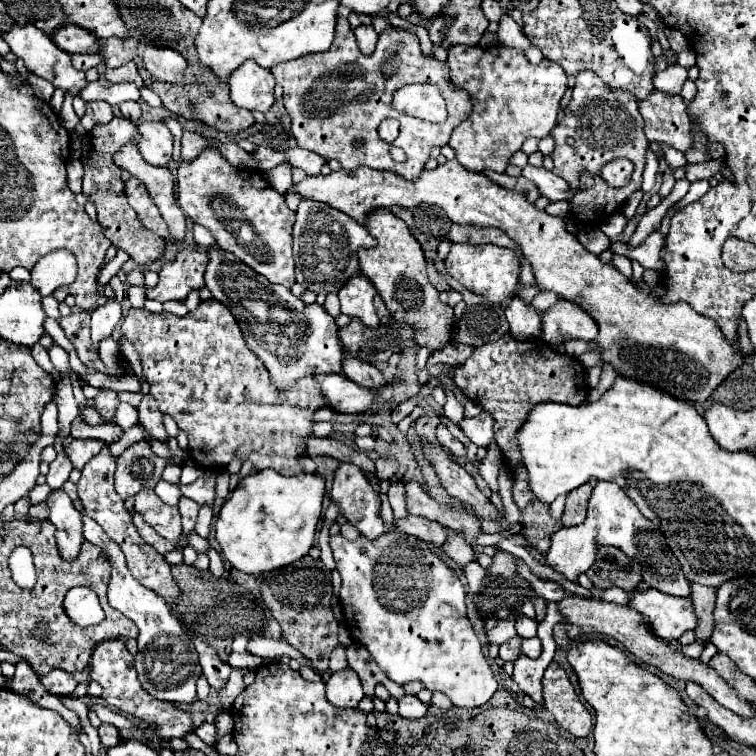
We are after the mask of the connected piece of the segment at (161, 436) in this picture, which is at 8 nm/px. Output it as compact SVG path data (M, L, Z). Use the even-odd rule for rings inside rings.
M143 395L141 403L139 403L139 423L147 429L147 433L161 441L161 443L167 443L169 435L163 427L163 415L155 403L155 399L151 399L151 395Z

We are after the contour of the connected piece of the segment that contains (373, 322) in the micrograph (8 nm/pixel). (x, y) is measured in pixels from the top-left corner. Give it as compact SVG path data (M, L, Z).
M365 275L353 277L339 291L341 313L345 313L349 317L357 317L371 331L379 329L381 327L381 321L379 321L377 311L375 311L375 305L373 305L375 293L377 293L375 287L371 285L371 281Z

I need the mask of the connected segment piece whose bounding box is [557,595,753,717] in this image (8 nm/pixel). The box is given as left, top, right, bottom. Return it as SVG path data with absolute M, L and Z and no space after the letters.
M567 595L565 599L557 601L557 609L559 613L563 615L565 623L573 625L573 627L587 627L589 631L597 633L597 635L607 635L607 637L613 637L617 639L629 653L633 653L637 659L645 661L647 665L653 665L657 667L659 671L679 679L679 681L691 681L691 683L697 683L699 687L703 687L719 705L727 707L729 711L737 713L737 715L743 715L743 717L751 717L753 715L753 707L739 699L737 693L733 691L733 687L729 687L715 671L711 671L711 667L703 665L699 659L689 659L689 657L683 657L681 653L673 651L669 647L669 643L663 643L661 639L657 639L651 631L647 631L647 627L641 623L639 615L635 615L635 611L631 611L629 607L625 605L615 605L615 603L605 603L605 601L599 601L599 599L585 599L585 597L575 597L575 595Z

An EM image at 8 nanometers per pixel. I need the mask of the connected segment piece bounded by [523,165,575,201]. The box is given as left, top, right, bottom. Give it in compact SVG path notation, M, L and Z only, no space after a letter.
M527 165L527 167L523 167L523 177L533 181L539 187L541 195L545 195L549 201L569 201L571 195L575 193L565 179L557 177L555 173L547 171L543 167L537 169L537 167Z

